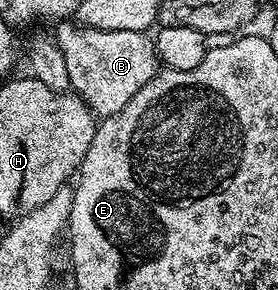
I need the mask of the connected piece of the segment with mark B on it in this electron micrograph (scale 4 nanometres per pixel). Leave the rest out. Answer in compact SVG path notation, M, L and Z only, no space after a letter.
M70 20L59 21L57 26L56 43L67 64L70 90L81 97L86 108L99 119L120 112L120 108L124 108L124 104L128 104L160 69L158 49L149 33L94 30Z

